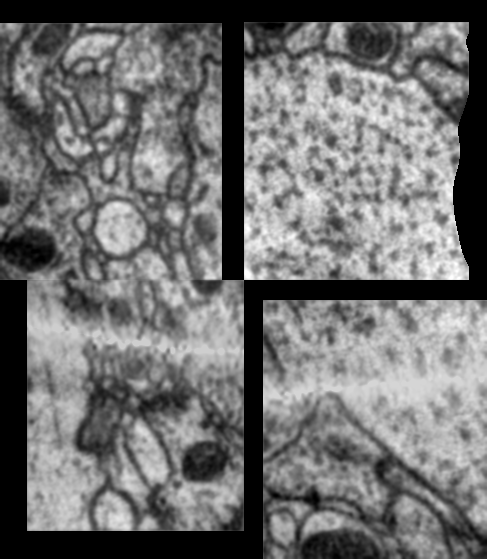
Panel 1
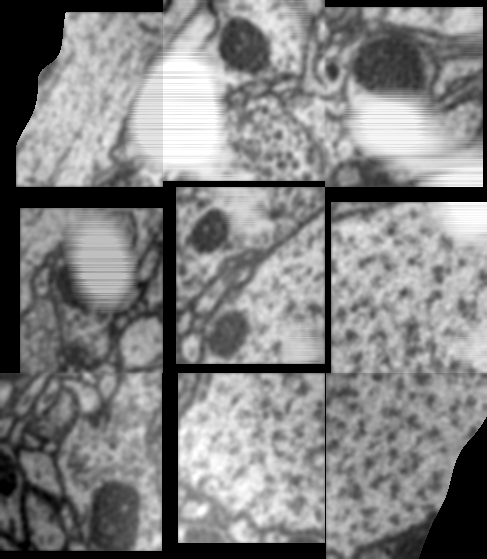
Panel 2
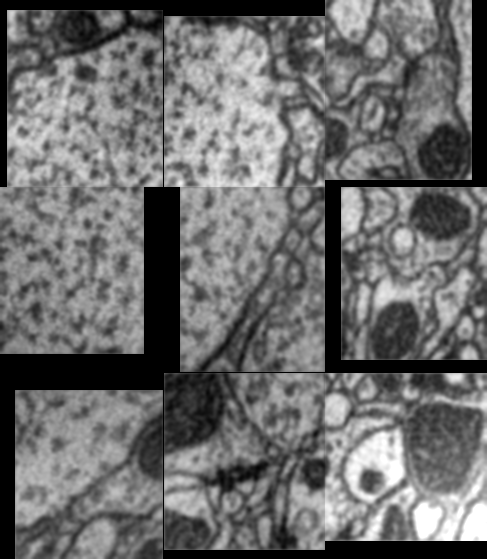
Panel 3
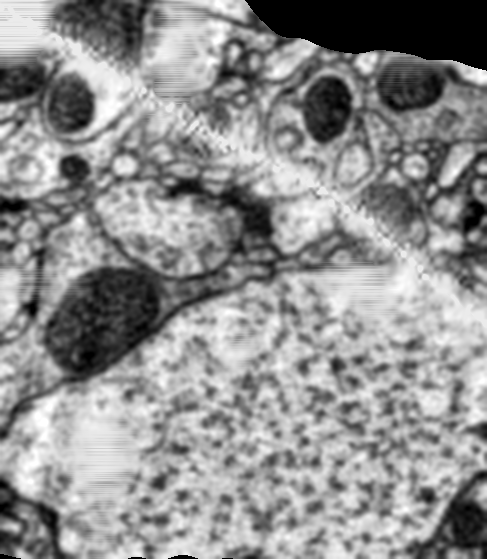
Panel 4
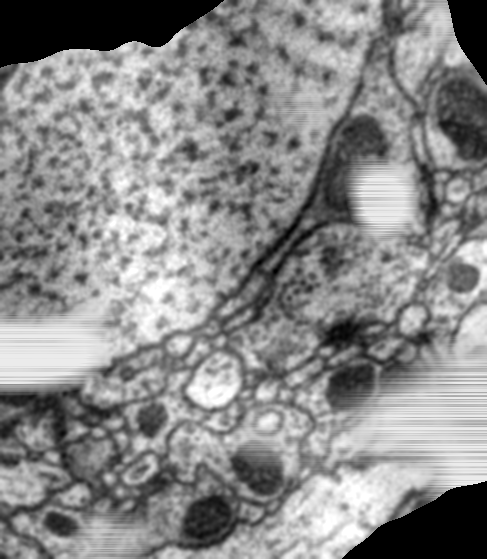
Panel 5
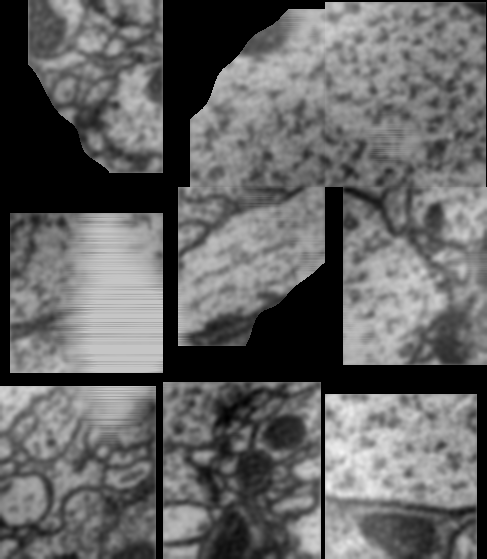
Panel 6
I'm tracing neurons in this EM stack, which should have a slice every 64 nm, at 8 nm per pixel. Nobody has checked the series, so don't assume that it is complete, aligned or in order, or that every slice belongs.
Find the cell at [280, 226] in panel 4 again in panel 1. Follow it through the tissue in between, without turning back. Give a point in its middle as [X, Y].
[120, 230]

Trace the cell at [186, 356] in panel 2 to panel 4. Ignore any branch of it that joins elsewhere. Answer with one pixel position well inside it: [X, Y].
[342, 259]

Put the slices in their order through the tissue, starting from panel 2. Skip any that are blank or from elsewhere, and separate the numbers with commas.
2, 1, 6, 5, 3, 4

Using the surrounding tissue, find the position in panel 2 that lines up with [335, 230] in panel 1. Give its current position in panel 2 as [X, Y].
[330, 390]

